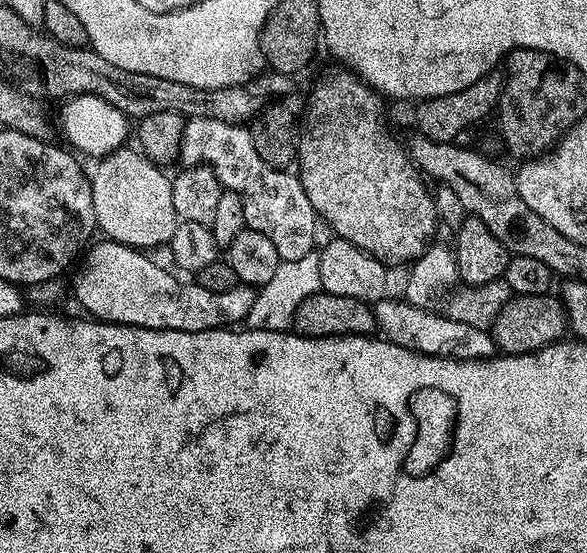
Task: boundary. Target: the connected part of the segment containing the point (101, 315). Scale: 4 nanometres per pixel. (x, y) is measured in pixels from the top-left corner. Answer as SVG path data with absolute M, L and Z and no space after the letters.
M101 239L101 242L98 241L95 244L92 244L86 255L82 258L81 264L83 267L81 271L77 272L75 279L73 281L73 293L76 299L79 301L80 305L86 310L84 311L88 316L99 320L100 322L107 323L119 323L123 326L131 327L143 327L151 328L154 331L179 331L179 332L201 332L201 331L216 331L227 329L230 327L238 326L239 322L247 320L252 316L252 313L255 310L255 297L257 294L256 288L250 287L247 284L236 284L235 287L231 290L226 290L223 293L210 292L209 289L205 289L203 286L198 283L192 283L192 285L182 285L182 283L175 277L173 277L165 268L156 265L156 263L149 259L146 255L146 252L139 250L138 248L129 247L121 242L113 242L108 239Z

